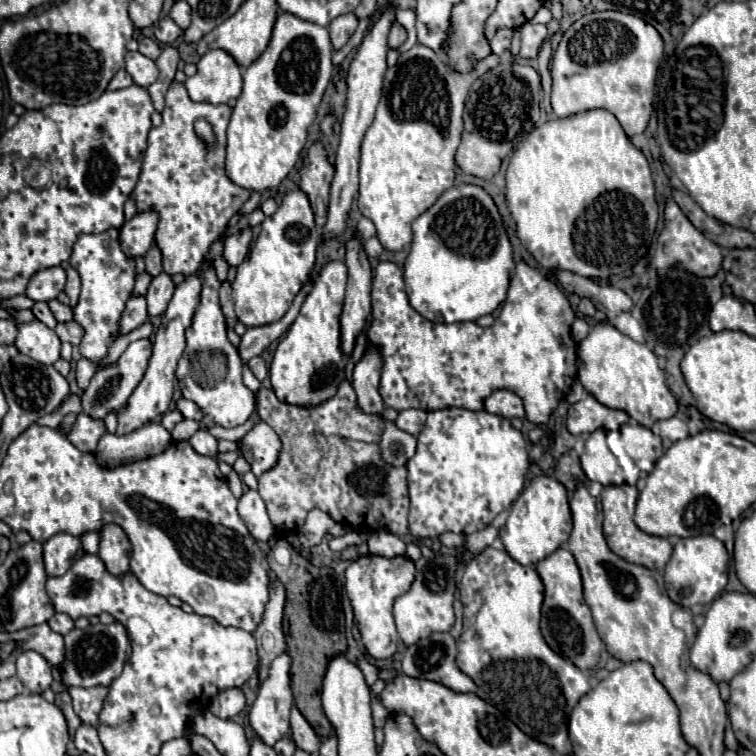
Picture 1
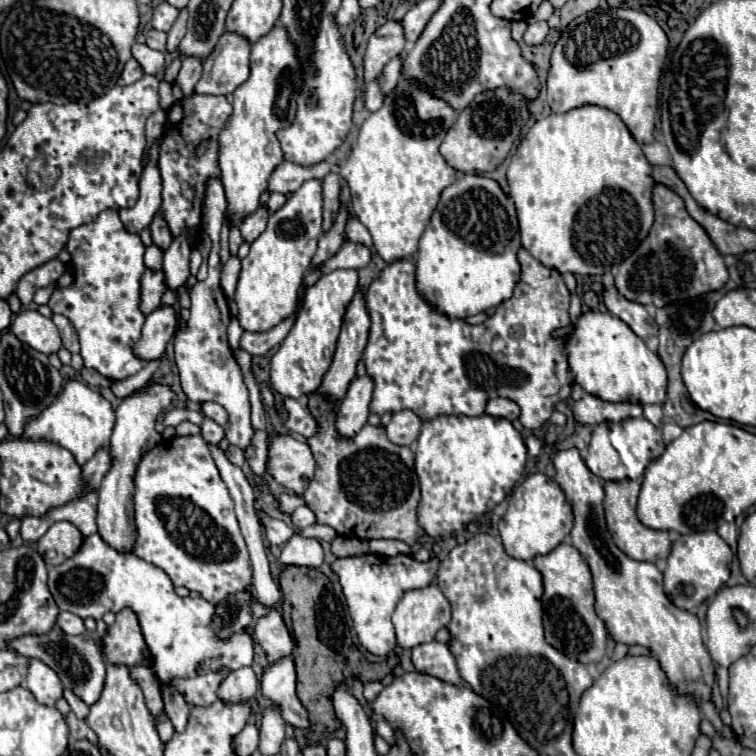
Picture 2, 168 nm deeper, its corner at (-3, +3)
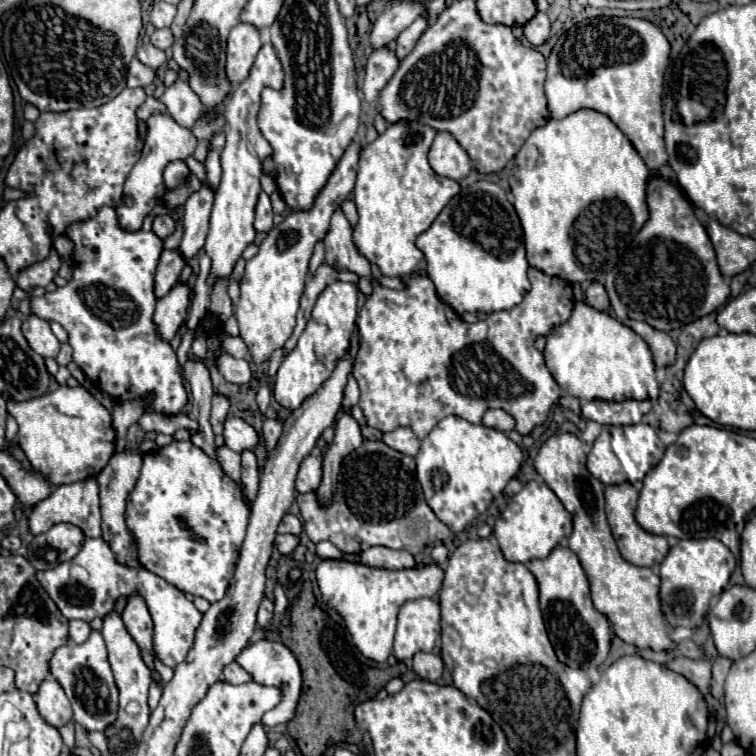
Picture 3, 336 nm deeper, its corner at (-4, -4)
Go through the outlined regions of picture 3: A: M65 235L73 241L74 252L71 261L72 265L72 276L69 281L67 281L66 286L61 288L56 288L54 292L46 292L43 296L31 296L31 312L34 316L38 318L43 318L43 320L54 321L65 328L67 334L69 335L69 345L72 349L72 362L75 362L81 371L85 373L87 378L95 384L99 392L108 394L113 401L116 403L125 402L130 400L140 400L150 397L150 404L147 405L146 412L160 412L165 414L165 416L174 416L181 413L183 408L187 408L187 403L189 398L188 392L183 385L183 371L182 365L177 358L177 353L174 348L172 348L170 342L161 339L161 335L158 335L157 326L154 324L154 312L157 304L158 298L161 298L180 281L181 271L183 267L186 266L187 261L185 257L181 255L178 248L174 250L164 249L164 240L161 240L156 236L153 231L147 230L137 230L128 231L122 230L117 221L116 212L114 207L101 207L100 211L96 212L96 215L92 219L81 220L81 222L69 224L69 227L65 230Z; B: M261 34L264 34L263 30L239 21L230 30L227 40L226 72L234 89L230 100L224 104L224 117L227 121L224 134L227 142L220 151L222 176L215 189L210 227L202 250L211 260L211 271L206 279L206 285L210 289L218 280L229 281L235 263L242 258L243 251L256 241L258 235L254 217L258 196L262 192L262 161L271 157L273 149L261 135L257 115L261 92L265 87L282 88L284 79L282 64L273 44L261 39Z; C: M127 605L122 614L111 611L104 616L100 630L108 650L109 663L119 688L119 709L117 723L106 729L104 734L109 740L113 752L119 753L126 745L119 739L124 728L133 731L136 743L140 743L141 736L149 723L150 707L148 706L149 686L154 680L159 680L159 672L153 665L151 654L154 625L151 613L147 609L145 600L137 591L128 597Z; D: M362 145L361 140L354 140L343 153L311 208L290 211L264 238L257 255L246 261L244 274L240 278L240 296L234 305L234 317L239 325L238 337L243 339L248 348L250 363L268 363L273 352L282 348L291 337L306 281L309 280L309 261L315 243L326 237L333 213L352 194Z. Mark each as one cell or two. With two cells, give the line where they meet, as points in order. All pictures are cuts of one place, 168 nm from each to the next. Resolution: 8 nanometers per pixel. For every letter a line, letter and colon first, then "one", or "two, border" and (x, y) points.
A: two, border (163, 248), (154, 271), (154, 294), (157, 298)
B: two, border (263, 40), (262, 46), (256, 53), (248, 74), (234, 86)
C: two, border (121, 614), (126, 630), (140, 648), (141, 658), (149, 668), (154, 679)
D: one

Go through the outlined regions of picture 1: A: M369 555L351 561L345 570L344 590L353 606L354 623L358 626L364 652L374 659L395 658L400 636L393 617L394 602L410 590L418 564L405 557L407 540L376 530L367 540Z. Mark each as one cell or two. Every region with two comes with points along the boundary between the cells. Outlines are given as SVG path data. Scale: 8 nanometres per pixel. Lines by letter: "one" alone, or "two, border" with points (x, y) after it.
A: two, border (369, 553), (389, 558), (396, 555), (404, 555)

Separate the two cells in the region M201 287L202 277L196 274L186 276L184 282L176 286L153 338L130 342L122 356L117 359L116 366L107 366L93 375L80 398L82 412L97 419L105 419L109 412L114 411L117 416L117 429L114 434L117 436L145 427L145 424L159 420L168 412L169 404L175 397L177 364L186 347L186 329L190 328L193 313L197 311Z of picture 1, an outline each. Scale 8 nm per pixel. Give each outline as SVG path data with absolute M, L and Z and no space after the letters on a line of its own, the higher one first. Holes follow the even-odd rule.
M196 274L186 276L184 282L176 286L175 293L162 314L160 326L153 335L153 351L145 375L127 399L125 406L120 407L115 412L117 429L114 434L117 436L123 436L138 430L138 428L145 427L145 424L159 420L163 414L168 412L169 404L175 397L177 364L186 347L186 329L190 328L193 313L197 311L201 287L202 277Z
M153 338L134 340L134 342L129 343L125 352L117 359L116 366L107 366L96 371L88 388L84 389L80 398L82 412L88 413L91 417L97 417L97 419L105 419L109 412L116 412L120 407L125 406L127 399L145 375L152 351Z

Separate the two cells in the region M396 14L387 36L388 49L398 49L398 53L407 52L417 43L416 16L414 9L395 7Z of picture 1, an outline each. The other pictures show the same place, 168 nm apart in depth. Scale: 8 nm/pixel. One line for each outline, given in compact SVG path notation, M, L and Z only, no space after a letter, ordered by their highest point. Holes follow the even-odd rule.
M395 7L395 9L396 21L399 22L400 26L403 26L407 32L407 38L405 39L404 44L398 48L398 53L403 53L410 50L410 48L417 43L416 16L414 9L401 9L399 7Z
M393 21L393 24L390 25L389 35L387 36L388 49L400 48L400 46L404 44L406 38L407 32L405 28L400 26L399 22Z

